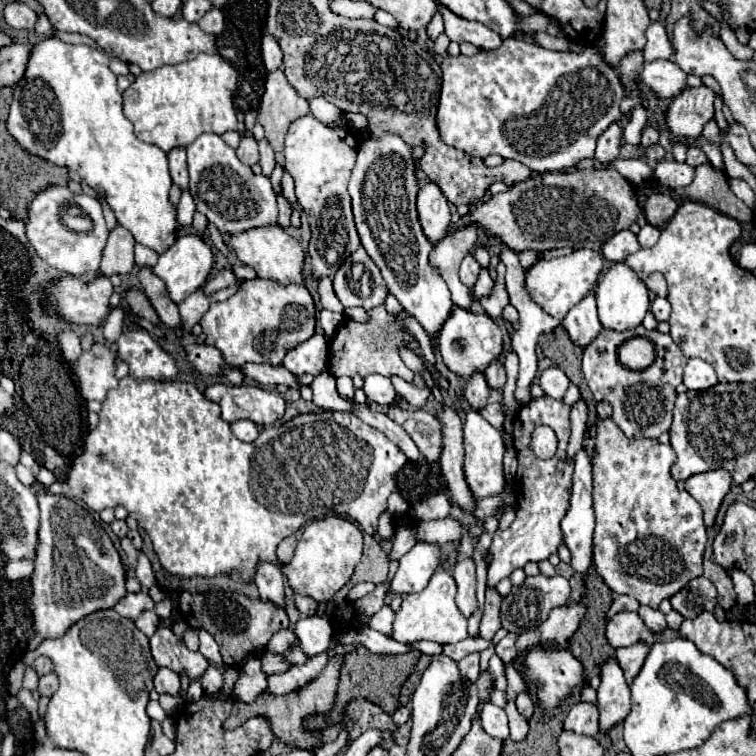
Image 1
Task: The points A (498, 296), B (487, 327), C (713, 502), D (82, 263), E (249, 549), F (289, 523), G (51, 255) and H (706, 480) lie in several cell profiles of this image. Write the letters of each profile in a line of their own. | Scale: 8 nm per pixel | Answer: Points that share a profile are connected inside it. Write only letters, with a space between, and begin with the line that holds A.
A
B
C H
D G
E F

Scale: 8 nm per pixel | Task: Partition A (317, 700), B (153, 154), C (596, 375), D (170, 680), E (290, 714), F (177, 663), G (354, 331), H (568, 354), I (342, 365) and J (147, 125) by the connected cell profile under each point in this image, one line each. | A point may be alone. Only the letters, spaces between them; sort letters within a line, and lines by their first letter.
A E
B
C
D
F
G I
H
J

